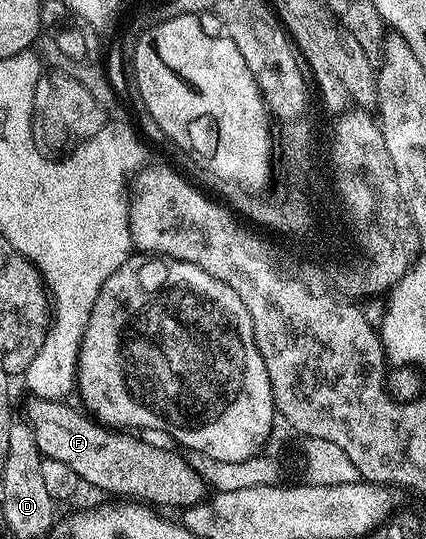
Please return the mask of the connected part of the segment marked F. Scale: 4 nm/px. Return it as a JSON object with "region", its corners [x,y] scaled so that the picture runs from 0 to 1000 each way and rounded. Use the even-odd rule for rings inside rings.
{"region":[[[77,733],[63,738],[56,781],[99,848],[134,852],[138,859],[169,866],[185,894],[202,898],[204,892],[221,907],[300,922],[291,926],[315,933],[350,933],[362,941],[392,937],[411,948],[477,928],[474,885],[451,866],[441,866],[413,837],[399,835],[397,840],[352,818],[331,818],[324,813],[331,809],[305,800],[261,800],[190,757],[183,761],[155,751],[164,748],[153,742],[117,742]]]}

